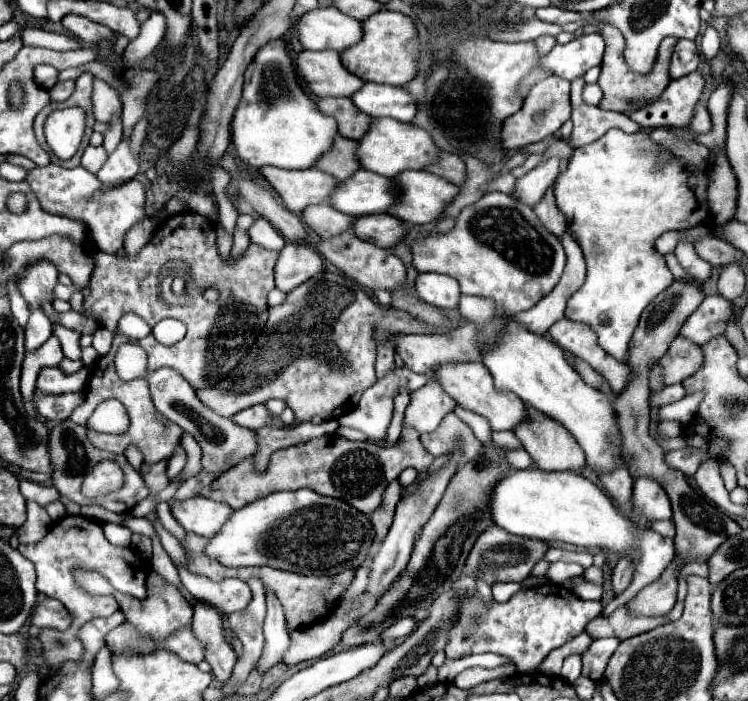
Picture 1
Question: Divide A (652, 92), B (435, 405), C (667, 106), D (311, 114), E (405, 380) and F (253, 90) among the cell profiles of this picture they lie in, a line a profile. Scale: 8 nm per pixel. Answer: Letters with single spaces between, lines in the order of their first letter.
A
B
C
D F
E

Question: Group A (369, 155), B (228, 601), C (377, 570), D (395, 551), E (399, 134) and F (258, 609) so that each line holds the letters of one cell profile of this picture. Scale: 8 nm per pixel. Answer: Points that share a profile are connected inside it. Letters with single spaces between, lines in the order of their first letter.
A E
B
C D
F

